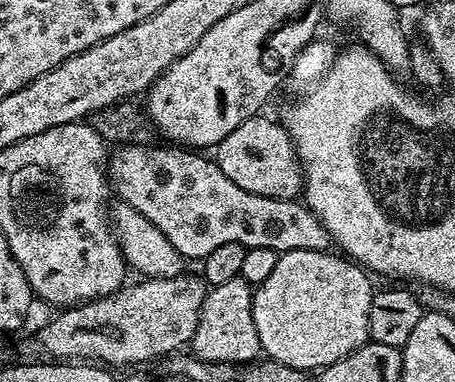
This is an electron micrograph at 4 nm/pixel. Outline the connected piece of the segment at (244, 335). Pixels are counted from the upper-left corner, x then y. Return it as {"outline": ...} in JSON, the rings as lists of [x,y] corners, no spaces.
{"outline":[[[240,276],[212,287],[203,300],[203,308],[199,312],[199,324],[195,328],[195,336],[191,350],[198,358],[207,362],[228,362],[230,364],[253,364],[262,357],[259,344],[259,332],[255,332],[255,316],[253,315],[254,287]]]}

